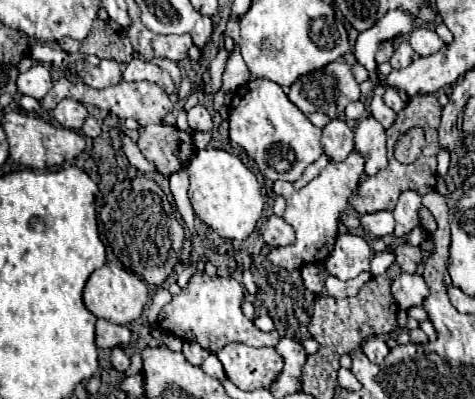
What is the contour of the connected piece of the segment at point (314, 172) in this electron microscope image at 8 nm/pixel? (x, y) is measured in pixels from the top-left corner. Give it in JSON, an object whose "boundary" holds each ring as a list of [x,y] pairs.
{"boundary":[[[321,154],[305,172],[303,172],[303,176],[295,182],[295,188],[301,188],[303,184],[307,184],[309,180],[313,180],[313,178],[317,178],[319,176],[319,172],[327,166],[327,162],[329,162],[329,158],[327,158],[327,154]]]}

